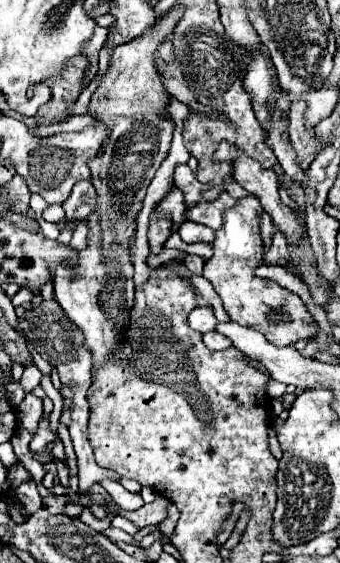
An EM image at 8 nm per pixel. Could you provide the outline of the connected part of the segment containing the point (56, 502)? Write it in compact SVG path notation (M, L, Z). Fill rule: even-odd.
M45 497L43 499L43 505L45 509L49 509L49 513L61 513L63 507L65 507L65 497Z

